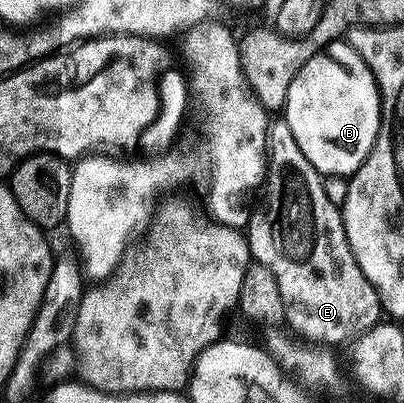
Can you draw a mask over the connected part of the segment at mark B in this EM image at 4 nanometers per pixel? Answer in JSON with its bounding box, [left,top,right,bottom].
[285,41,381,177]

